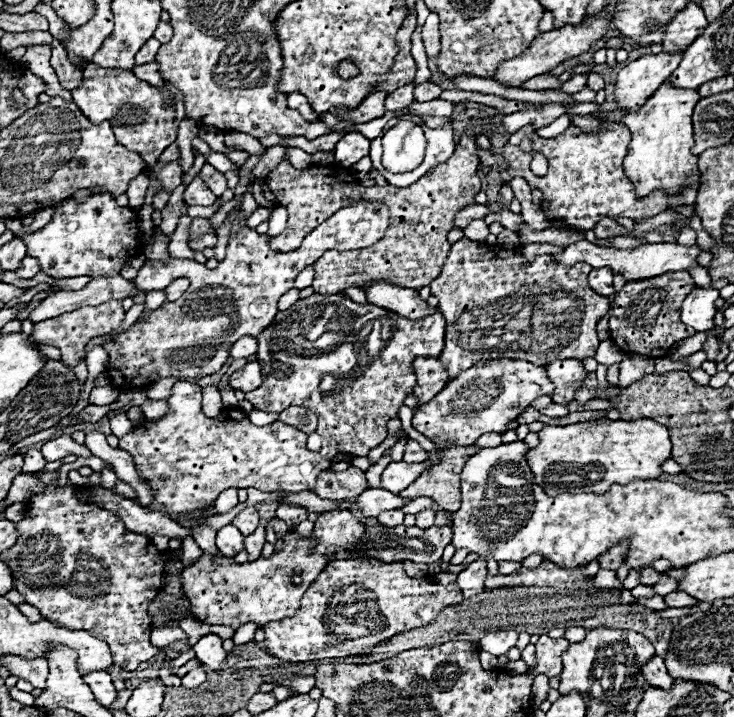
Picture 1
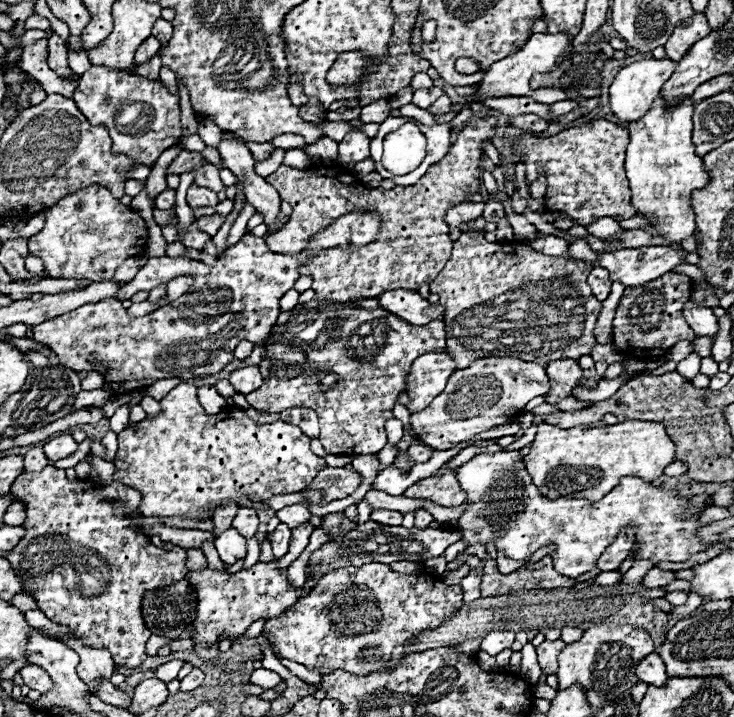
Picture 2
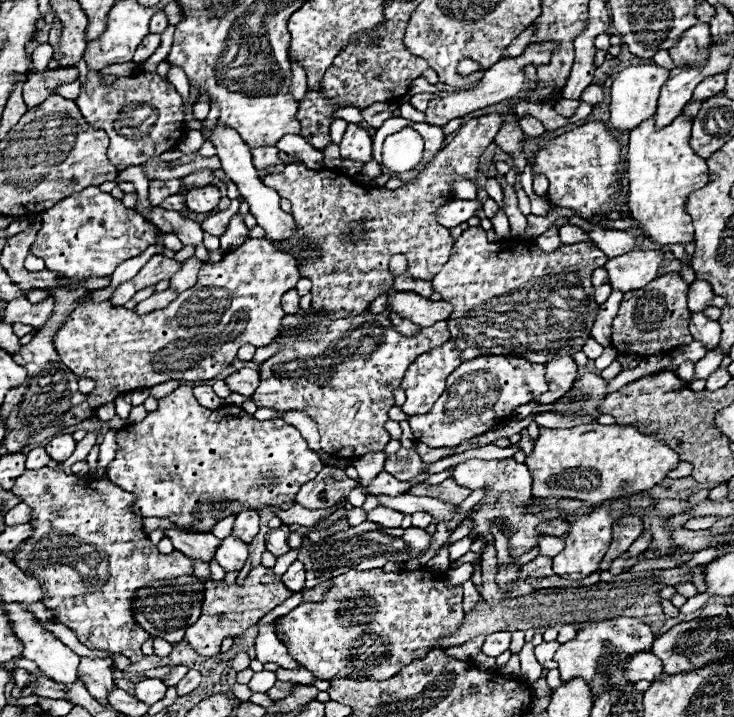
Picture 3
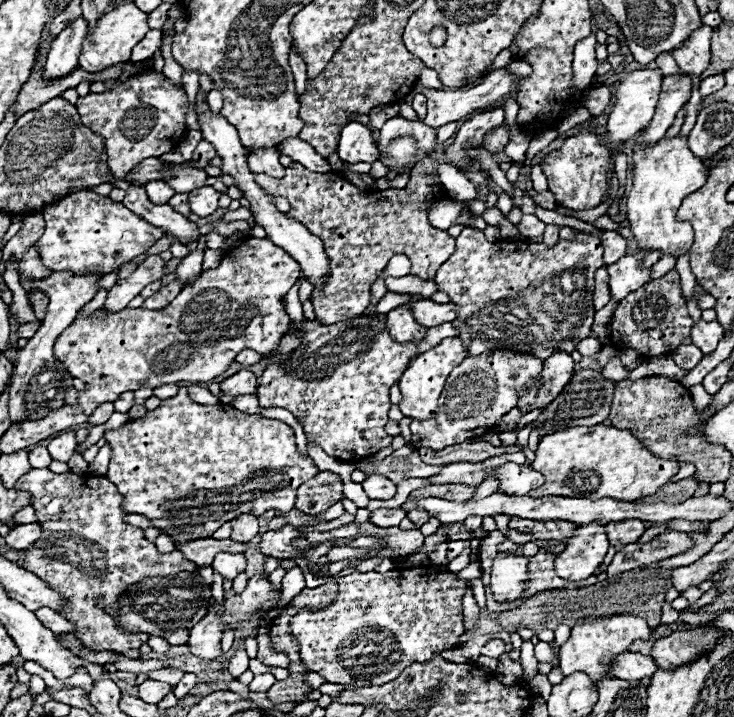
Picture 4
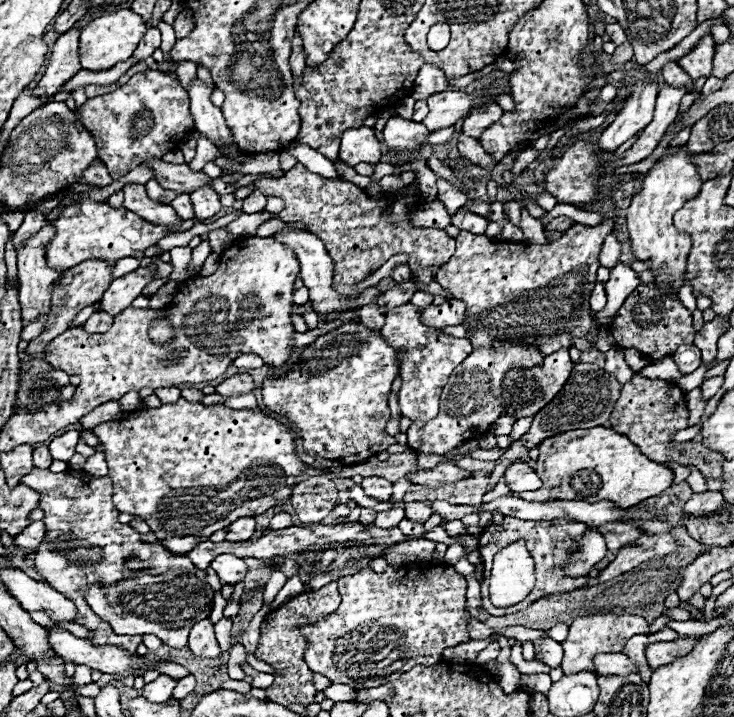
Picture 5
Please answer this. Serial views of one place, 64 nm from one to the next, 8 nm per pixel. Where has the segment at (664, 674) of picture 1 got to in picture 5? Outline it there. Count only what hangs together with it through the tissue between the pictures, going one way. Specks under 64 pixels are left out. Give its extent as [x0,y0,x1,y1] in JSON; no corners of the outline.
[594,654,638,676]

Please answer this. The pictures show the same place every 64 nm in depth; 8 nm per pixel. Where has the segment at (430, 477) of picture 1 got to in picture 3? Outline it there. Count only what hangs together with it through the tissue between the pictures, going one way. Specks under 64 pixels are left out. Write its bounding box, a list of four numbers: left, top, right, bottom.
[408,478,470,506]

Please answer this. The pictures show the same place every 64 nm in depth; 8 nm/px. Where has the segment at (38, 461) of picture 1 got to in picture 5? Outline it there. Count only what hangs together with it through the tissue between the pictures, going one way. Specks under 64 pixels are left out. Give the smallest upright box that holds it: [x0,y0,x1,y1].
[34,444,52,468]

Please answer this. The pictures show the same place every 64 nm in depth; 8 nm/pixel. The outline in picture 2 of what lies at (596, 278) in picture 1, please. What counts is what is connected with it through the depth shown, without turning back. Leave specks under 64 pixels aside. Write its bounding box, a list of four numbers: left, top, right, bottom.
[588,266,612,300]

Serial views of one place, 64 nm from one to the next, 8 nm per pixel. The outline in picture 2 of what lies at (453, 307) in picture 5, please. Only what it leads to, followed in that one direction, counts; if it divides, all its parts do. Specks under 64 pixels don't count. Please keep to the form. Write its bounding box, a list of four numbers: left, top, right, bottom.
[378,290,444,324]

